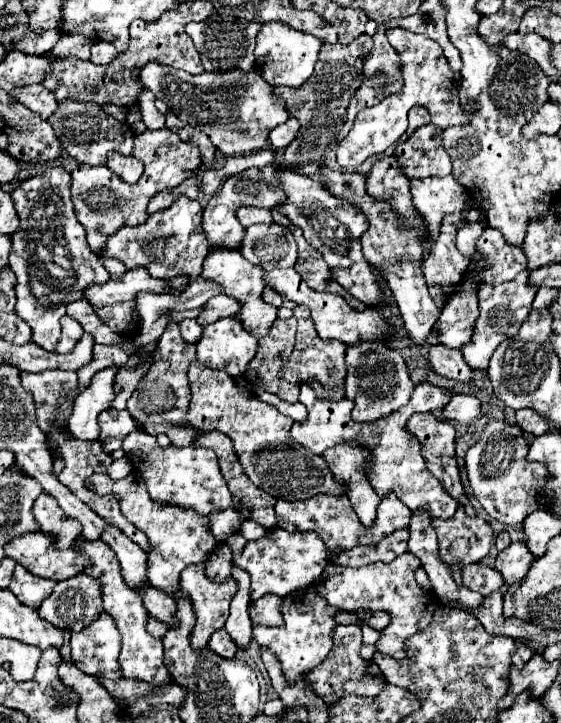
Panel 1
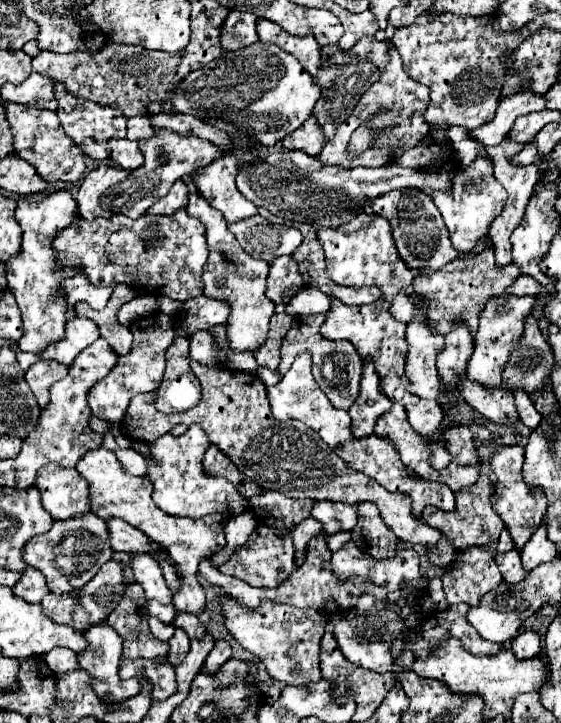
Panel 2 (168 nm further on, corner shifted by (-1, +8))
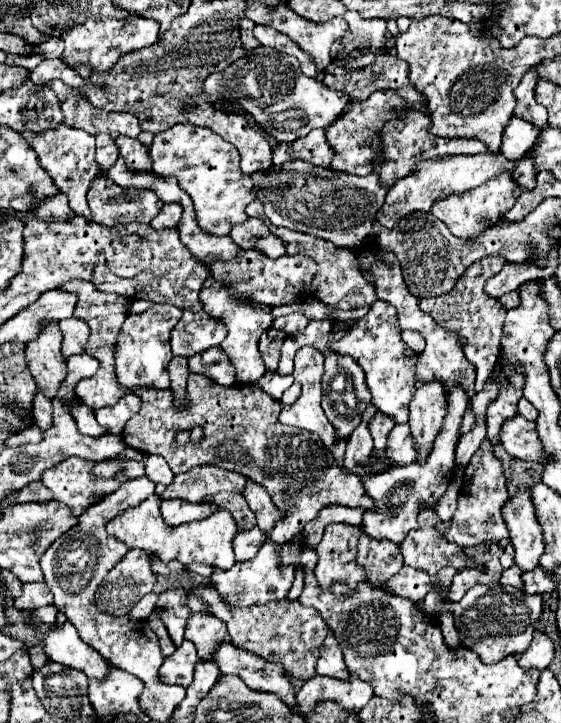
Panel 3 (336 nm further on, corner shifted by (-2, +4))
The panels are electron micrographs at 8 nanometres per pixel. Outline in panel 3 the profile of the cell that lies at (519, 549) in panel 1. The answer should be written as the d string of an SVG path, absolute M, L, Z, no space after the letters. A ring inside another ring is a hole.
M514 564L514 566L510 566L508 570L504 570L502 572L502 578L500 578L500 584L510 584L510 586L514 586L514 588L524 588L524 584L522 584L522 570Z

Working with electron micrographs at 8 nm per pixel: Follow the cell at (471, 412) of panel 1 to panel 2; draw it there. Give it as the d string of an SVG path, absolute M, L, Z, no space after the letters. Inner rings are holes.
M419 400L417 404L405 406L405 412L407 412L407 422L411 424L411 428L413 428L419 436L431 436L431 434L437 432L437 428L443 424L443 408L441 408L435 400Z

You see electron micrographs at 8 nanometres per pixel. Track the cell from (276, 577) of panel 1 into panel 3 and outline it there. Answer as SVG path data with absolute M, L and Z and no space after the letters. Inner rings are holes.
M268 538L252 560L236 562L230 570L216 568L210 576L210 584L222 594L222 598L230 606L250 606L250 604L268 604L272 600L284 600L294 582L294 566L278 564L280 550L282 546L274 544L274 540Z

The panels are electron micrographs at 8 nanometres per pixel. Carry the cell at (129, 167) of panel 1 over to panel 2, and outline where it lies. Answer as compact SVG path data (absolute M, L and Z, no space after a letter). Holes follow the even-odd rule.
M109 140L109 146L111 146L111 160L123 168L123 170L135 170L143 164L143 154L137 146L137 142L131 142L131 140Z

